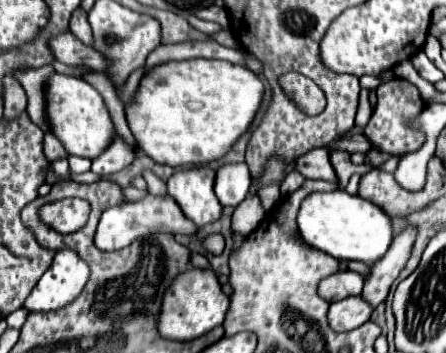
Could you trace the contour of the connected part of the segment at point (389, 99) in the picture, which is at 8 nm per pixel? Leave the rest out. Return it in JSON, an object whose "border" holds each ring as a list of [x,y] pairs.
{"border":[[[391,79],[383,85],[377,87],[377,107],[371,115],[371,121],[365,127],[365,137],[369,139],[371,147],[389,153],[389,155],[407,155],[417,151],[423,143],[425,143],[425,133],[409,127],[409,123],[413,119],[417,119],[417,115],[425,109],[425,101],[419,93],[419,89],[415,85],[411,85],[405,79]]]}

